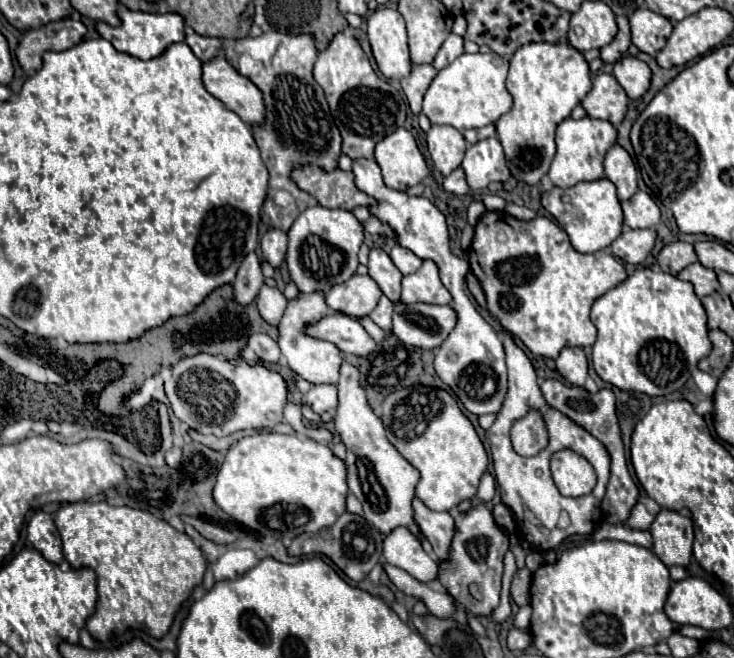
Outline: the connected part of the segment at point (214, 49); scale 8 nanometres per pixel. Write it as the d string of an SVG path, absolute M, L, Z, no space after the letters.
M185 28L185 42L189 44L189 48L193 50L193 54L201 60L201 62L209 62L211 58L215 58L219 52L219 38L207 38L207 36L199 36L197 32L193 32L191 28Z

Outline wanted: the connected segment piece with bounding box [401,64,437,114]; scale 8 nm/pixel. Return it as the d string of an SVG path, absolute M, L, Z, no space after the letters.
M421 64L421 66L413 66L411 74L407 78L401 80L401 88L409 100L409 106L413 110L413 114L419 114L419 106L423 100L423 94L427 92L427 86L431 84L431 80L435 78L437 70L431 64Z

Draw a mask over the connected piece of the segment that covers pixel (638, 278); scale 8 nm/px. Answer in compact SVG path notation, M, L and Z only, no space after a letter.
M637 268L625 282L597 298L591 306L591 322L597 328L597 342L593 344L593 368L601 380L627 392L641 392L649 396L665 396L679 390L697 368L697 362L711 352L707 338L707 316L689 282L677 276L655 272L651 268Z

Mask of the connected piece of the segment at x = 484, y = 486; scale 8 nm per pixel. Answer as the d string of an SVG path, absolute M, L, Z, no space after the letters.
M483 476L481 484L479 484L479 490L477 490L479 500L487 504L487 502L491 502L493 494L495 494L495 480L493 480L493 476Z

